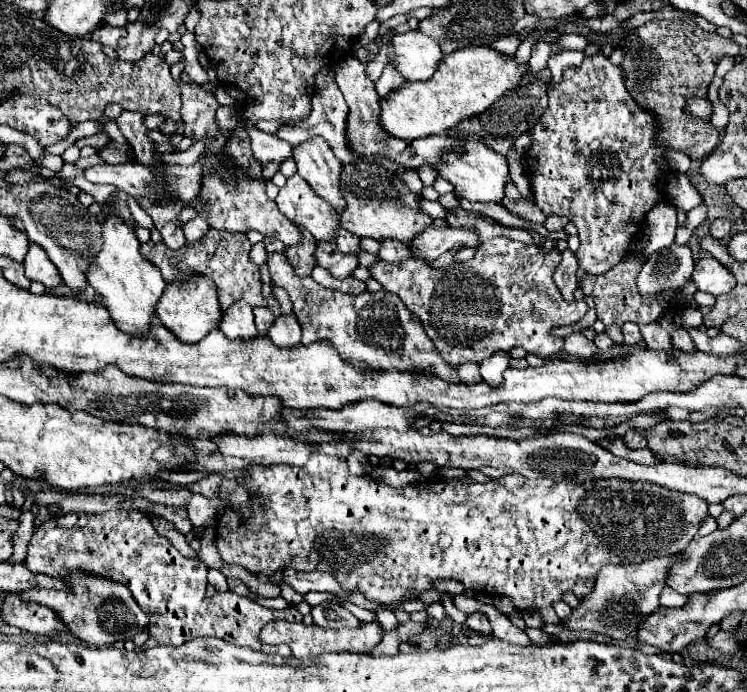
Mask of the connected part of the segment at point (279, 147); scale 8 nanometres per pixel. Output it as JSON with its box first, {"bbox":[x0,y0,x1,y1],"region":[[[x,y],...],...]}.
{"bbox":[237,123,291,163],"region":[[[237,123],[241,129],[245,129],[251,137],[251,147],[253,147],[253,155],[259,163],[267,163],[267,161],[277,161],[281,163],[283,159],[291,157],[291,145],[287,145],[285,141],[279,141],[275,135],[263,133],[259,131],[255,125],[251,123]]]}

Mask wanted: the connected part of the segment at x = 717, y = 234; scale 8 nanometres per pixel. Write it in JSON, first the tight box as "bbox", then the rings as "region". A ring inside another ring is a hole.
{"bbox":[709,219,731,239],"region":[[[715,219],[711,223],[711,227],[709,227],[709,233],[715,239],[723,239],[723,237],[727,237],[731,233],[731,223],[727,219]]]}

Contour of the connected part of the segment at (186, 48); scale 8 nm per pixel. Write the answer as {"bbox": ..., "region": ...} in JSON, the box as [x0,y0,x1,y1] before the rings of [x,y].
{"bbox":[180,32,202,59],"region":[[[186,32],[180,39],[183,45],[183,56],[185,59],[195,58],[197,52],[202,50],[201,45],[197,43],[194,33]]]}

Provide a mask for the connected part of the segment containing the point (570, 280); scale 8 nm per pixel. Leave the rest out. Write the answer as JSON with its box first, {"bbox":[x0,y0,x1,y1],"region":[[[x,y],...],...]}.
{"bbox":[553,249,577,303],"region":[[[565,249],[561,253],[561,263],[555,267],[553,279],[555,279],[557,287],[561,289],[563,299],[567,299],[567,303],[573,303],[575,301],[575,295],[573,295],[573,291],[577,289],[575,273],[577,273],[577,257],[575,257],[573,251]]]}

